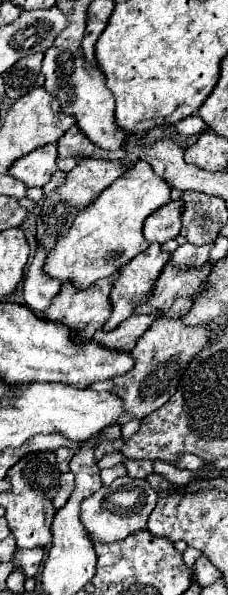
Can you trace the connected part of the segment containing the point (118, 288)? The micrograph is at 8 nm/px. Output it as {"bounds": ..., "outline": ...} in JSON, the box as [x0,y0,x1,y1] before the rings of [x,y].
{"bounds":[102,242,170,330],"outline":[[[154,242],[132,258],[116,276],[110,292],[110,304],[112,314],[102,326],[104,330],[114,330],[122,320],[132,316],[134,302],[140,302],[146,298],[146,294],[152,290],[152,282],[158,278],[162,268],[168,264],[170,254],[162,252],[160,244]]]}

